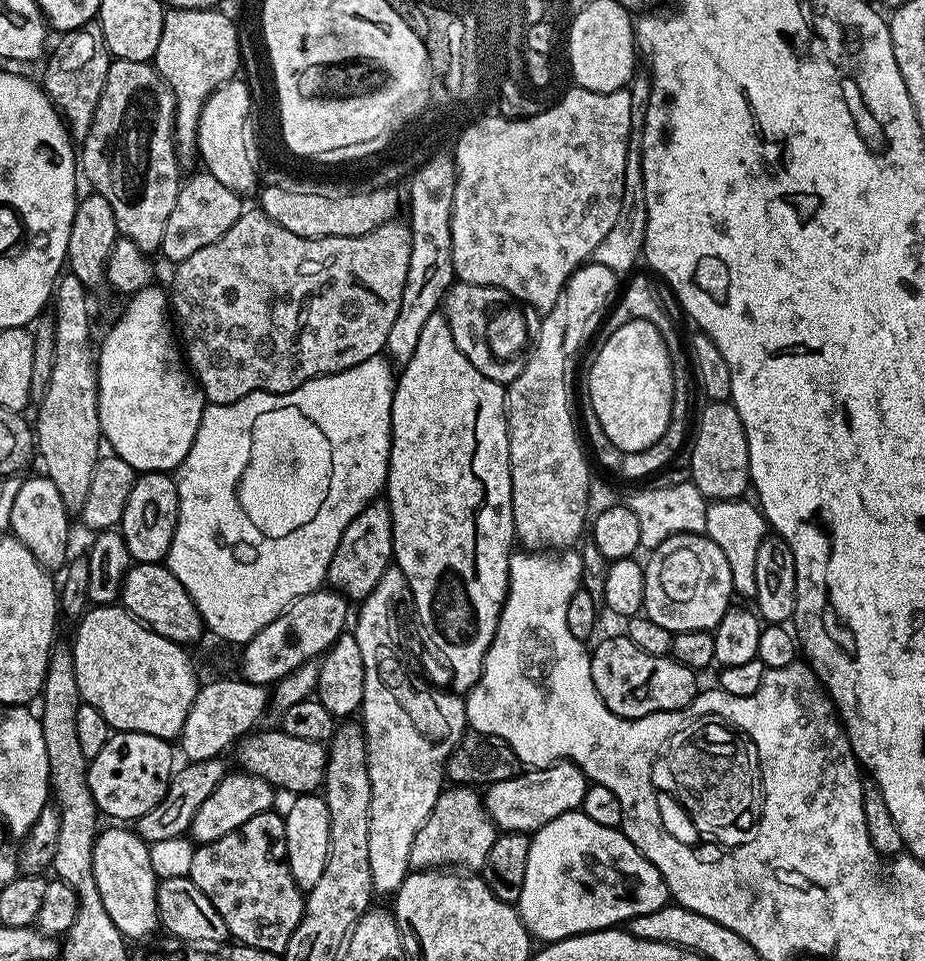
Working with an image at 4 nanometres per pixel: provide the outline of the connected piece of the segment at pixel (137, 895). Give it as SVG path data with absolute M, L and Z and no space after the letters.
M112 826L97 835L94 842L94 882L98 882L98 894L102 898L102 906L106 906L106 914L118 926L120 933L129 941L140 942L151 937L157 931L160 915L156 909L156 885L158 878L150 866L148 845L142 837L128 826Z

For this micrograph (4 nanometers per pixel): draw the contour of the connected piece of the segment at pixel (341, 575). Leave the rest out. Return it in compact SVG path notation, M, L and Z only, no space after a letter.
M377 498L361 510L350 526L346 526L346 534L342 534L342 542L338 542L334 558L330 558L327 583L349 601L362 602L372 593L374 586L378 586L378 578L386 574L392 563L392 519L388 501Z

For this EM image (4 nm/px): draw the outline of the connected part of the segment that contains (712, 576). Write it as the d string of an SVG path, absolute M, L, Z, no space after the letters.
M686 534L666 538L662 546L651 549L649 560L644 564L644 606L643 615L649 616L658 626L666 626L672 633L686 630L702 630L712 632L718 622L733 603L734 589L730 578L730 566L726 563L726 554L714 546L707 534Z

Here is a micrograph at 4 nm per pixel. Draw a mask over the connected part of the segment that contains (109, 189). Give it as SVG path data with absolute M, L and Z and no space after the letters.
M113 59L108 65L106 74L106 86L102 90L102 98L98 102L98 110L94 110L94 122L90 122L90 134L82 142L82 147L78 152L78 168L84 176L93 184L95 195L106 198L110 202L110 210L114 210L114 222L117 233L123 239L134 242L142 251L149 254L155 253L162 242L162 234L166 231L166 218L170 218L170 210L174 210L174 202L178 202L178 194L182 183L180 176L182 161L176 155L176 99L170 90L170 86L158 74L158 70L147 60L142 62L130 62L129 60Z

